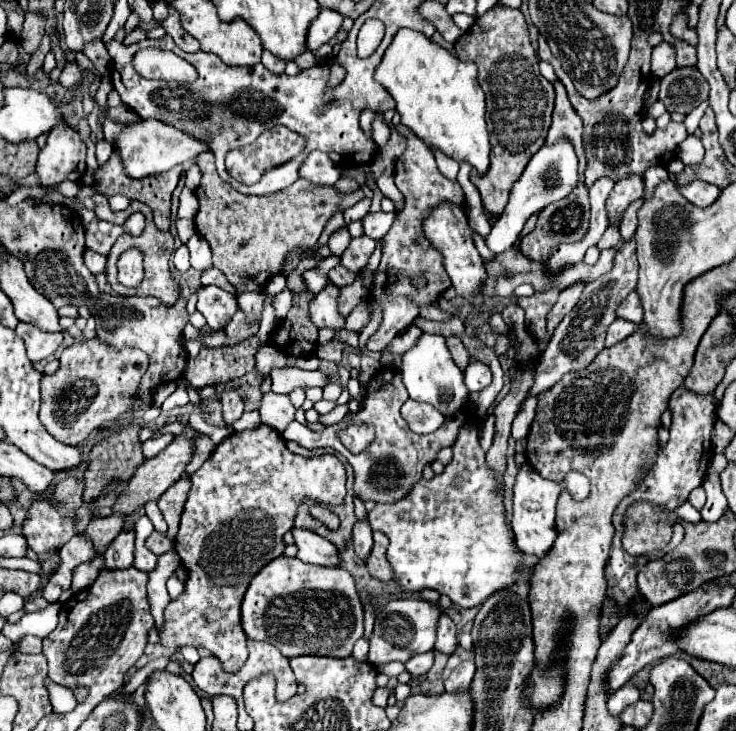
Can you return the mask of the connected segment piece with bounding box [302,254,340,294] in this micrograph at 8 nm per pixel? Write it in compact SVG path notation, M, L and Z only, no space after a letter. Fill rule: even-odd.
M330 254L326 258L320 258L314 268L304 270L302 272L302 280L304 280L302 294L318 294L320 290L324 290L324 286L328 284L328 272L338 264L340 264L340 256Z

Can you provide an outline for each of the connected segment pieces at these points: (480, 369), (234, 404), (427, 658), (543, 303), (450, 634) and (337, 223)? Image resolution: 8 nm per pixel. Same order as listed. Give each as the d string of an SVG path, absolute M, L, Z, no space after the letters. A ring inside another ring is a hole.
M472 360L470 366L466 366L464 378L466 378L466 386L468 386L470 392L482 390L484 384L490 384L492 382L490 368L484 362L478 362L478 360Z
M224 394L220 398L222 402L222 412L224 412L224 422L226 426L232 426L244 412L244 404L242 404L242 398L240 396L228 396Z
M426 652L426 654L418 654L412 660L408 660L406 670L412 676L422 676L432 668L432 664L434 664L434 652Z
M552 286L552 288L544 290L544 292L534 292L532 296L516 298L516 304L526 314L524 328L526 328L528 336L536 342L538 350L546 348L546 344L548 344L550 334L546 334L546 314L554 306L556 298L558 298L558 288L556 286Z
M442 614L438 620L438 630L436 630L436 646L438 652L452 654L456 650L456 628L450 616Z
M338 210L328 222L326 222L326 226L324 226L324 230L322 230L322 236L320 236L320 240L318 240L318 244L326 244L328 242L328 236L336 230L336 228L340 228L340 226L344 226L344 218L342 218L342 210Z

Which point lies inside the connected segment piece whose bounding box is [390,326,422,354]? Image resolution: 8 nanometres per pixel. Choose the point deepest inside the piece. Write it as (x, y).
(402, 343)

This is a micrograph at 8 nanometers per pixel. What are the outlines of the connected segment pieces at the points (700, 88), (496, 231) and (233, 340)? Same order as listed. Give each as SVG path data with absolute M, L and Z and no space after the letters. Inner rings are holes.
M676 68L660 82L660 100L668 112L686 114L708 98L710 86L698 68Z
M562 138L558 144L552 144L552 146L542 146L542 150L538 150L534 154L534 158L528 162L528 166L522 172L522 176L518 178L518 182L514 182L512 192L510 192L510 202L508 202L506 210L498 216L498 220L492 224L492 230L486 236L486 246L494 254L500 254L500 252L512 248L514 242L520 238L524 222L528 220L530 214L540 212L548 204L564 198L572 192L572 188L576 186L576 180L578 180L576 172L578 172L578 158L576 158L574 148L568 142L568 138Z
M238 310L238 312L234 314L234 318L232 318L232 320L226 324L226 328L224 328L224 332L226 332L226 336L228 336L228 342L226 342L226 344L238 344L238 342L254 336L256 330L258 330L258 326L250 326L250 324L246 322L244 314Z

